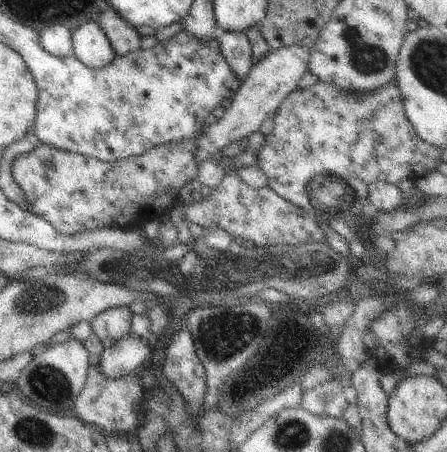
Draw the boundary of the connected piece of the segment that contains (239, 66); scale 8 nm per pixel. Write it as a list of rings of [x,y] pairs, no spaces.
[[[245,31],[220,32],[218,42],[222,48],[222,56],[230,64],[232,72],[240,76],[240,80],[244,80],[254,64],[251,42]]]

